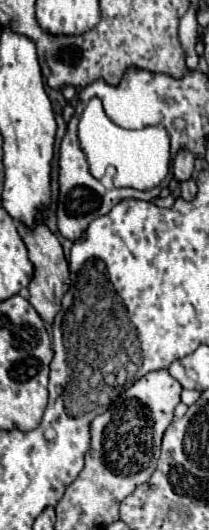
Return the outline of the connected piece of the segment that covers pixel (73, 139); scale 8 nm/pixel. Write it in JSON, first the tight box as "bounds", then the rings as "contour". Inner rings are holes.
{"bounds":[57,112,172,240],"contour":[[[79,112],[69,120],[67,124],[67,134],[61,140],[61,148],[59,148],[59,200],[57,200],[57,226],[59,232],[69,238],[69,240],[77,240],[89,226],[91,220],[105,216],[117,202],[125,200],[125,198],[139,198],[139,200],[153,200],[161,190],[168,186],[172,180],[172,173],[165,178],[160,186],[153,190],[133,190],[133,188],[113,188],[113,190],[105,190],[103,184],[93,178],[89,174],[89,164],[85,162],[85,152],[79,146],[79,138],[77,138],[77,122],[79,122]]]}

